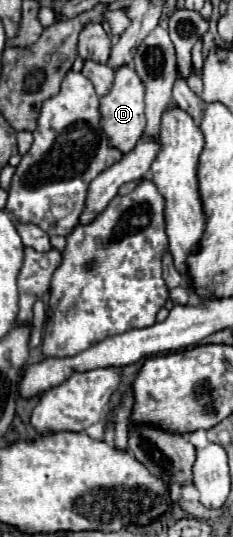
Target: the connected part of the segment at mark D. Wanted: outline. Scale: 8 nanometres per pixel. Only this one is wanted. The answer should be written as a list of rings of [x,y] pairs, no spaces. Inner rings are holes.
[[[122,65],[114,71],[114,85],[112,91],[100,99],[100,115],[102,115],[102,127],[110,139],[110,145],[120,149],[122,153],[128,153],[134,149],[136,141],[142,137],[146,127],[146,115],[144,115],[144,83],[140,81],[138,73],[130,65]]]

